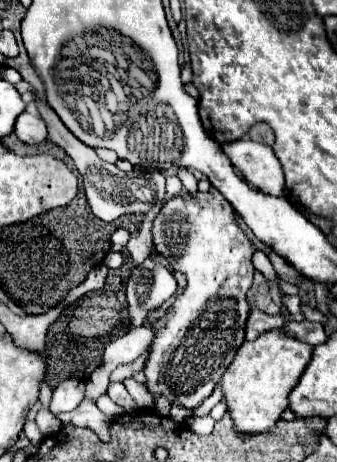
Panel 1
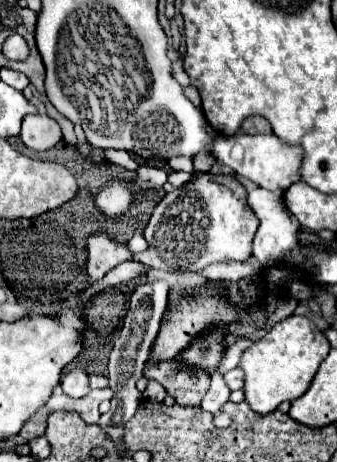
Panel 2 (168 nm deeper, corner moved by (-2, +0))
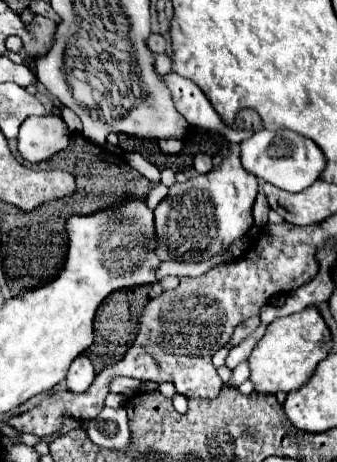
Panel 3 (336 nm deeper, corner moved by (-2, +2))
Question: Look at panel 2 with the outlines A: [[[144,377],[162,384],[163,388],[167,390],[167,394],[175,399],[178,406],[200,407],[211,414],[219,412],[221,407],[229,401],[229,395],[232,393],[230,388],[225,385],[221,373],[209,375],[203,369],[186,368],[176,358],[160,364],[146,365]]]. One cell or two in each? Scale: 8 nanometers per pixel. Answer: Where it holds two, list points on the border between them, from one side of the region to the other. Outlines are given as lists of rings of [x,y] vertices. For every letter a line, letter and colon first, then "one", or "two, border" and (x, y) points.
A: two, border (210, 375), (209, 385), (200, 400), (200, 406)

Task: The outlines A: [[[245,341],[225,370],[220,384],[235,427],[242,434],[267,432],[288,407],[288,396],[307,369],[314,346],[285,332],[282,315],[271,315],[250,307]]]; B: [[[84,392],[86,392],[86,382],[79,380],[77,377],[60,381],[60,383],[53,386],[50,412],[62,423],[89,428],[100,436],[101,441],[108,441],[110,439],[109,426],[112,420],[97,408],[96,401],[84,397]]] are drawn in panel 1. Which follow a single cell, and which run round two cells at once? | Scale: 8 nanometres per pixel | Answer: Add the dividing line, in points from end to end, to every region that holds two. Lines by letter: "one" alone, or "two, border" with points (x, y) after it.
A: two, border (282, 327), (273, 327), (264, 331), (255, 339), (246, 341)
B: two, border (84, 397), (72, 410), (54, 414)

